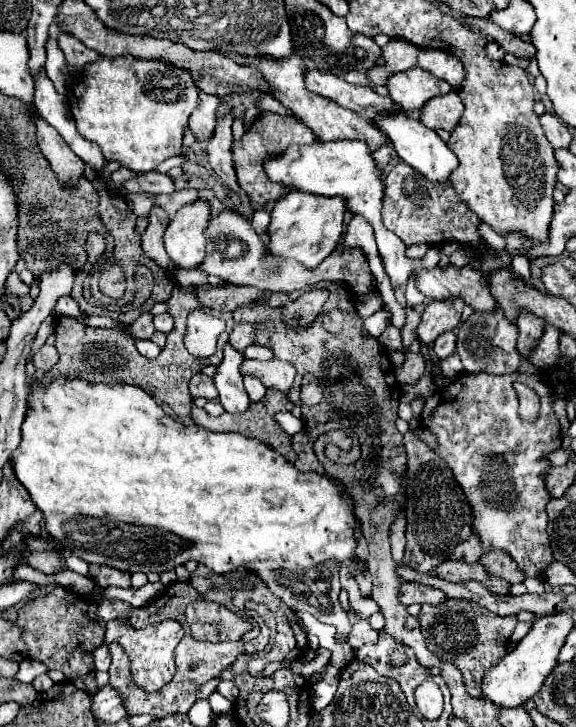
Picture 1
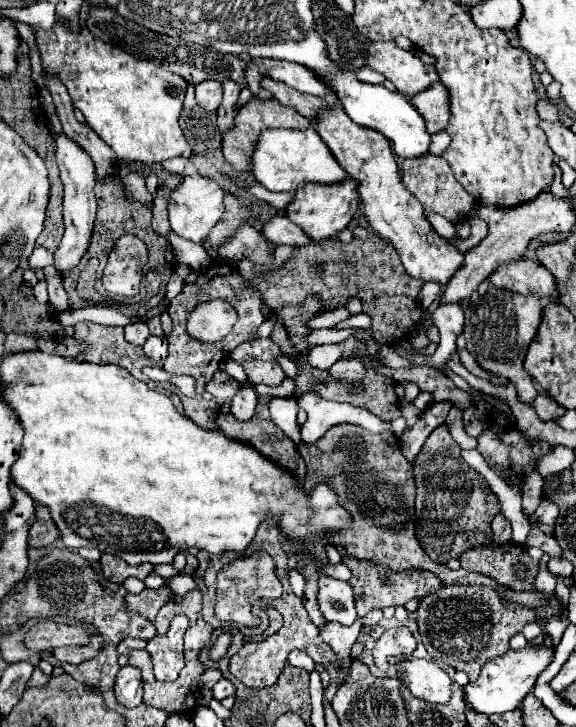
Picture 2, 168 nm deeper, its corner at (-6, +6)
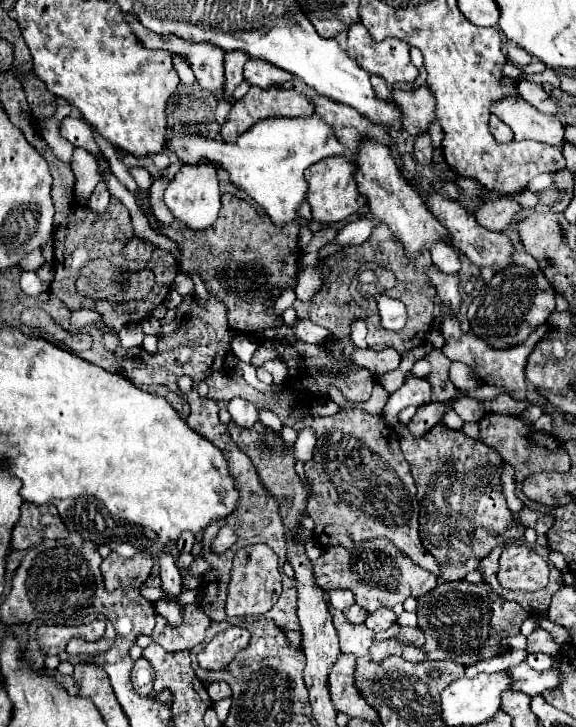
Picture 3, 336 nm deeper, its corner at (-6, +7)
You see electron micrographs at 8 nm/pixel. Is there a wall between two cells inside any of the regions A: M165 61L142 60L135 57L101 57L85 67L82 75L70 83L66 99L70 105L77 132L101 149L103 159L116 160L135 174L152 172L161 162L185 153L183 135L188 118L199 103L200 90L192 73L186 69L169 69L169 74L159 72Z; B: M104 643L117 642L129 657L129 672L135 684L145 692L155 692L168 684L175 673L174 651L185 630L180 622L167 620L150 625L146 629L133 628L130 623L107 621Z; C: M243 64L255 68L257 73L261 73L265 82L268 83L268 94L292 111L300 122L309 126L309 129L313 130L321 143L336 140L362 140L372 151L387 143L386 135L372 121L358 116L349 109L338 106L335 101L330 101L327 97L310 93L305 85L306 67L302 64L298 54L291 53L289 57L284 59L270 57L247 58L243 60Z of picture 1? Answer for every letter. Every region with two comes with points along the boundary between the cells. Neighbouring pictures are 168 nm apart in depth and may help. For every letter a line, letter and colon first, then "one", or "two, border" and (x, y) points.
A: one
B: one
C: one

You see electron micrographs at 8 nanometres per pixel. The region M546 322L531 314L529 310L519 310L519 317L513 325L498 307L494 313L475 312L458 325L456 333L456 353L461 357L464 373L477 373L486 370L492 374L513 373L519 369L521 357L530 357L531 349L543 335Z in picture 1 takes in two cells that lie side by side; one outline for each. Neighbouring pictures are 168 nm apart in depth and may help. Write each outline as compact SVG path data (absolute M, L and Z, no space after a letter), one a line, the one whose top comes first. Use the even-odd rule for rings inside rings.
M498 307L494 313L475 312L458 325L456 333L456 353L461 357L464 373L477 373L486 370L492 374L513 373L519 369L520 354L517 353L517 325L513 325Z
M519 310L519 317L516 321L518 338L516 341L517 353L520 357L530 357L531 349L537 345L539 338L543 335L546 322L542 318L531 314L529 310Z

